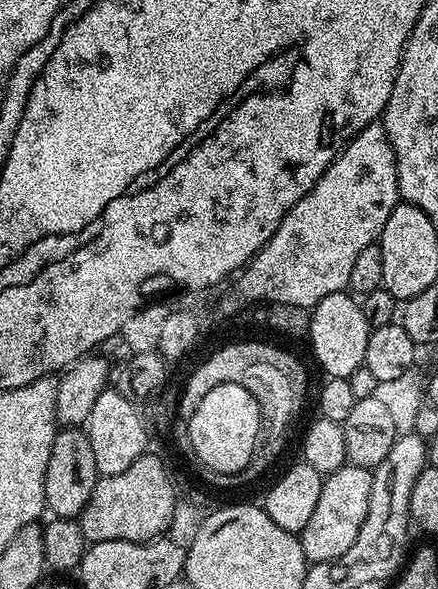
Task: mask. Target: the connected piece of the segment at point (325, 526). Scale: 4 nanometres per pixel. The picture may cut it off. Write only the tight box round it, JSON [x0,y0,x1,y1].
[299,464,372,563]

